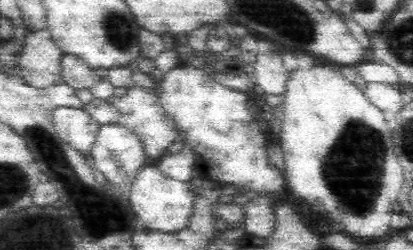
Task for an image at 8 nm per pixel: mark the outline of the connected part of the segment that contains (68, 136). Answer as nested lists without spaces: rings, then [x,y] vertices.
[[[83,106],[57,107],[53,120],[59,136],[82,155],[92,153],[101,123],[92,117]]]

